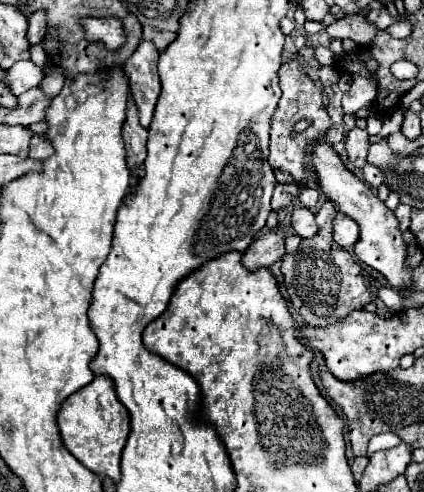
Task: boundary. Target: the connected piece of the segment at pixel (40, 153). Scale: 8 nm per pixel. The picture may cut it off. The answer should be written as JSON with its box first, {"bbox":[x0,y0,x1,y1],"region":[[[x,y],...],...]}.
{"bbox":[29,135,53,161],"region":[[[35,135],[35,137],[31,139],[29,157],[45,161],[45,159],[51,157],[51,155],[53,155],[53,145],[51,145],[51,141],[47,139],[47,135]]]}

